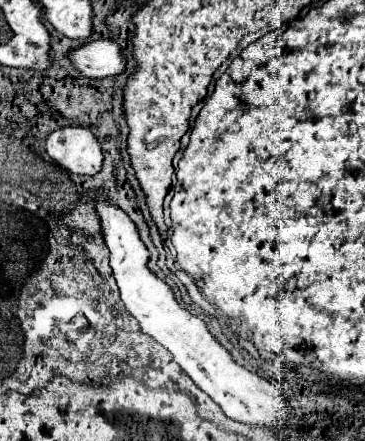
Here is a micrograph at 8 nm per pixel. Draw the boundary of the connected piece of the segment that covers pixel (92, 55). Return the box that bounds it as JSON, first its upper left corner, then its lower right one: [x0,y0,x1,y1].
[68,39,124,79]

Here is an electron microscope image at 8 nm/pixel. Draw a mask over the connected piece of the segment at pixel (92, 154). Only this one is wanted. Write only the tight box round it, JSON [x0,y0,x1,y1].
[46,127,102,175]

